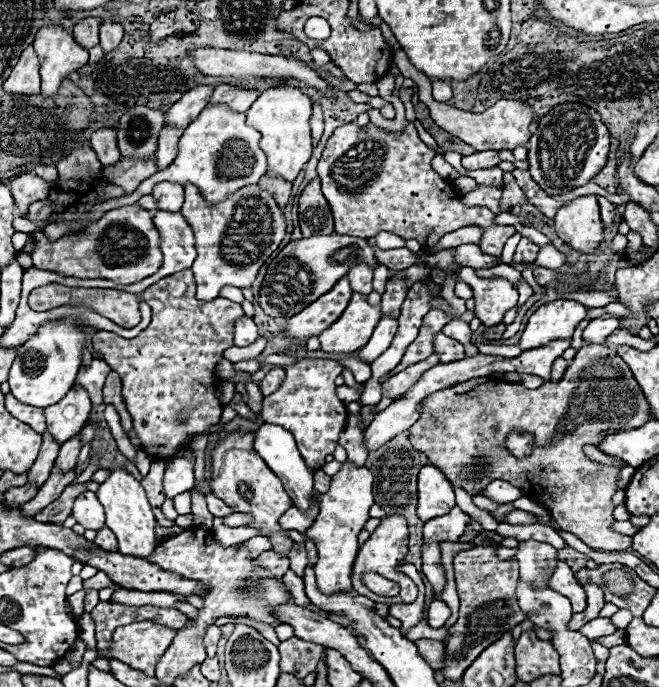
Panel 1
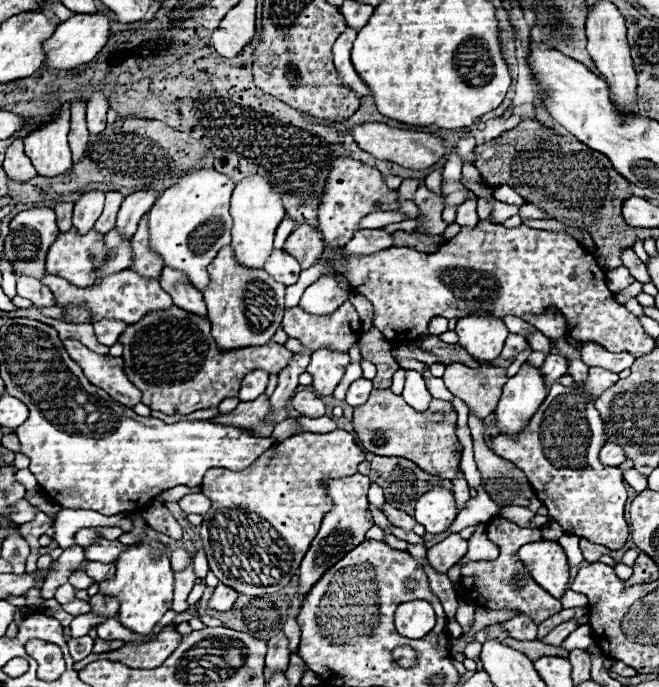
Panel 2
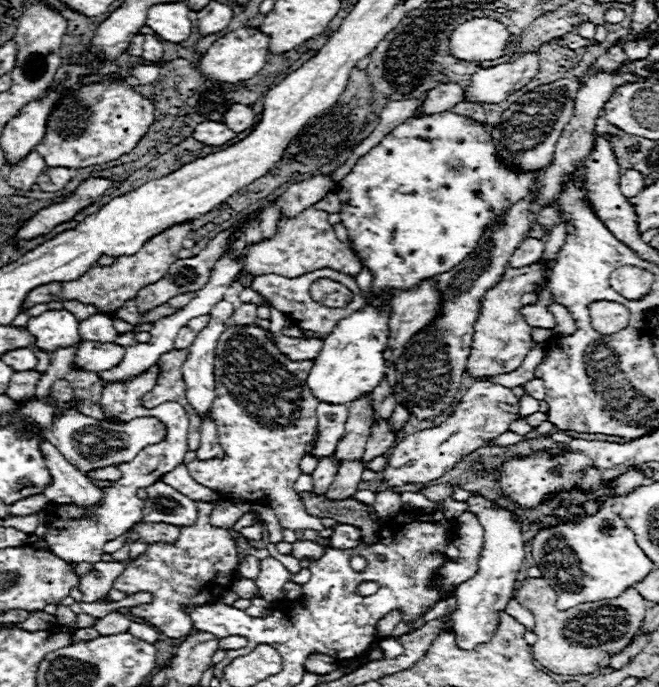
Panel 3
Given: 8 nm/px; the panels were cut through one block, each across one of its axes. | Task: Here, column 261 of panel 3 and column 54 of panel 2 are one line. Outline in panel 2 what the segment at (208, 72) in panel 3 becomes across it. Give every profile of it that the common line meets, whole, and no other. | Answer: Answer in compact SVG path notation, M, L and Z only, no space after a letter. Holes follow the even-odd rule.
M76 14L70 20L58 24L56 32L44 40L44 64L46 68L52 70L72 70L78 68L82 64L88 64L90 60L96 58L96 54L104 48L104 44L108 42L108 32L110 24L108 24L108 16L106 14Z

